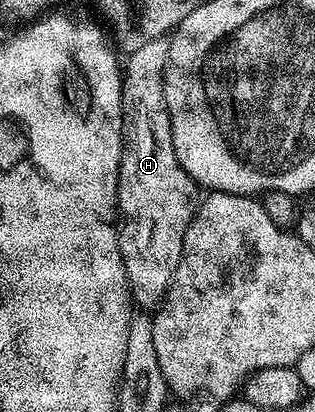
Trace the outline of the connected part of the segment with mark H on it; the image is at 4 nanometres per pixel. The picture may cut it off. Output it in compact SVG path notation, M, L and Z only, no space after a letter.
M145 45L127 57L122 71L124 148L116 194L120 252L133 304L140 309L156 309L172 284L174 269L178 269L182 257L186 229L196 216L198 185L186 173L174 149L164 92L170 49L167 45Z

